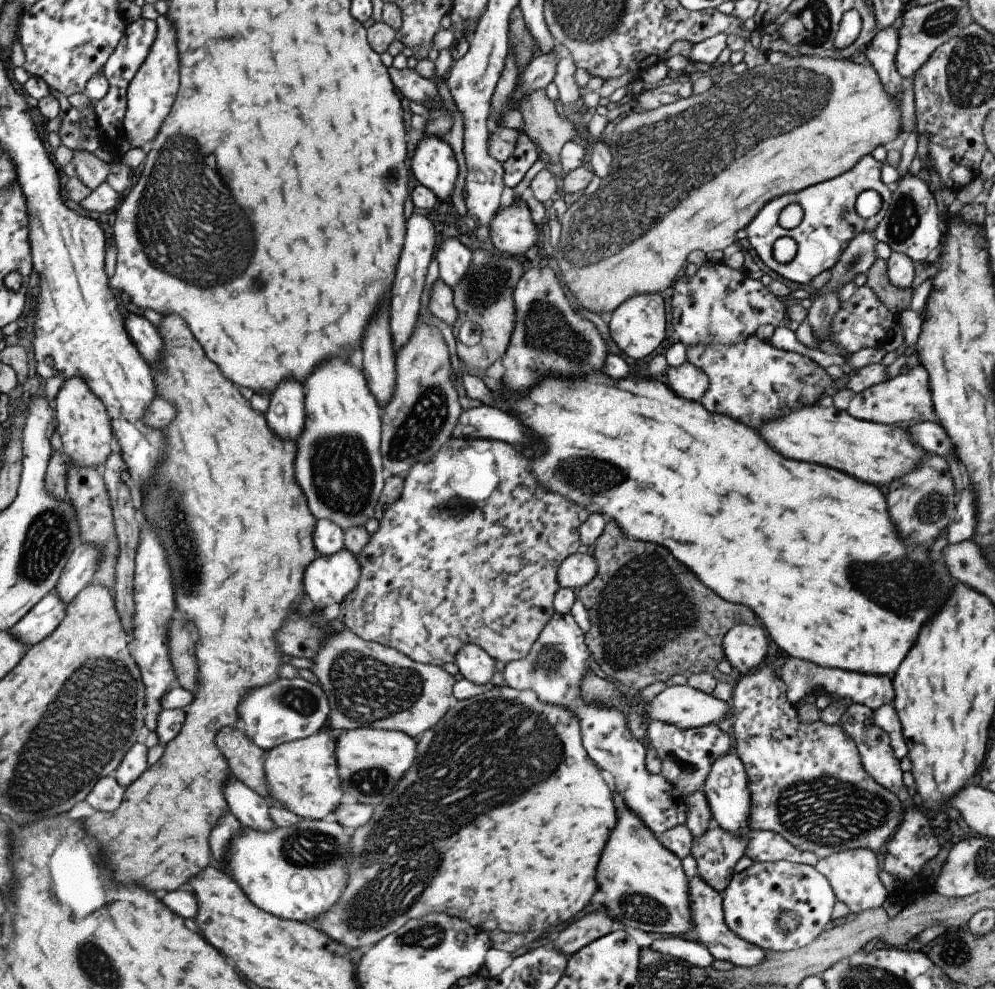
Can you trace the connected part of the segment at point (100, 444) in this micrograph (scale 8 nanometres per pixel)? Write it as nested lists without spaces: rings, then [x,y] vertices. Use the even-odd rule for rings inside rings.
[[[70,377],[64,380],[59,393],[55,396],[55,402],[57,419],[55,430],[62,438],[62,445],[65,453],[70,457],[70,462],[79,466],[100,467],[104,470],[107,459],[112,455],[112,446],[110,444],[113,435],[111,419],[104,403],[90,390],[90,387],[82,377]]]

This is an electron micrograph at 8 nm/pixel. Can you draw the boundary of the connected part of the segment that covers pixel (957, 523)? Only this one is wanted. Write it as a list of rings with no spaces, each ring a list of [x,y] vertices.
[[[971,487],[965,489],[958,498],[955,520],[948,526],[949,545],[972,540],[975,536],[976,524],[978,524]]]

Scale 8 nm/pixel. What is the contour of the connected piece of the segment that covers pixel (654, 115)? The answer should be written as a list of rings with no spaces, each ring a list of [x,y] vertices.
[[[784,54],[776,65],[769,65],[766,62],[762,66],[748,68],[741,74],[734,74],[731,71],[699,96],[693,95],[688,99],[680,99],[676,103],[660,106],[652,111],[643,111],[640,114],[633,112],[628,117],[622,116],[605,132],[603,138],[614,157],[612,172],[602,179],[596,193],[578,198],[578,201],[574,202],[561,218],[558,218],[562,226],[561,242],[554,250],[553,256],[554,262],[558,263],[558,274],[562,274],[562,282],[568,288],[568,292],[574,294],[576,302],[582,308],[604,319],[610,317],[624,302],[634,296],[658,293],[674,286],[678,272],[682,270],[690,253],[701,250],[707,255],[708,252],[715,250],[724,251],[728,246],[737,243],[736,232],[746,228],[748,222],[756,218],[756,212],[760,212],[764,204],[768,204],[772,198],[799,192],[844,174],[864,156],[871,154],[876,147],[885,146],[895,140],[901,133],[900,106],[901,102],[898,98],[892,98],[886,93],[882,80],[870,64],[864,66],[864,64],[854,64],[849,59],[835,60],[817,55]]]

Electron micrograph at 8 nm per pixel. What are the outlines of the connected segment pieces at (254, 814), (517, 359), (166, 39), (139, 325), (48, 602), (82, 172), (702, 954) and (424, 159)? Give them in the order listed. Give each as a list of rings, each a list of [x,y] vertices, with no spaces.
[[[233,775],[224,785],[224,798],[228,802],[229,812],[243,827],[258,831],[272,831],[276,827],[269,816],[270,802]]]
[[[532,268],[522,276],[514,290],[514,305],[515,330],[510,345],[502,358],[502,365],[506,369],[502,382],[510,390],[522,392],[546,374],[556,374],[556,376],[566,376],[568,378],[568,376],[584,376],[584,374],[592,374],[592,372],[602,370],[604,356],[607,356],[608,352],[602,336],[590,320],[581,318],[571,308],[565,290],[562,289],[555,273],[550,268]]]
[[[166,16],[155,21],[157,35],[151,46],[148,58],[137,70],[127,88],[127,109],[122,122],[122,130],[131,148],[142,148],[154,140],[160,132],[179,91],[178,68],[180,68],[178,50],[176,50],[176,32],[173,23]]]
[[[128,314],[126,330],[128,330],[130,338],[134,338],[138,352],[142,354],[142,358],[145,358],[147,363],[161,363],[163,340],[158,336],[156,327],[152,326],[148,319],[136,316],[136,314]]]
[[[54,590],[42,598],[38,605],[34,606],[34,609],[10,631],[16,640],[24,642],[30,648],[50,636],[64,618],[66,618],[66,604],[58,598]]]
[[[73,151],[72,162],[75,166],[75,176],[91,191],[106,181],[108,174],[110,174],[111,165],[100,160],[94,153],[88,151]]]
[[[688,936],[660,938],[660,940],[654,940],[650,948],[652,951],[660,952],[661,955],[676,958],[679,962],[685,961],[696,967],[705,968],[712,966],[715,961],[702,944],[695,942]]]
[[[424,135],[411,160],[410,174],[417,183],[432,190],[440,202],[451,204],[451,195],[458,180],[458,164],[450,144],[440,137]]]

